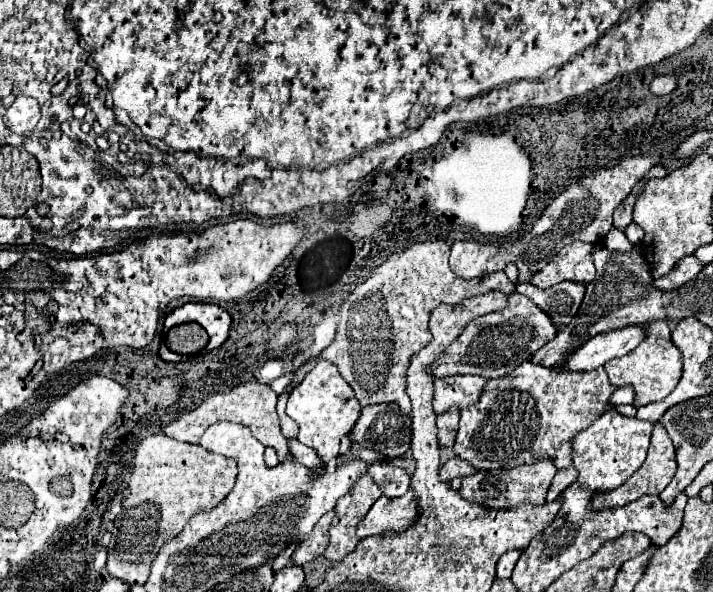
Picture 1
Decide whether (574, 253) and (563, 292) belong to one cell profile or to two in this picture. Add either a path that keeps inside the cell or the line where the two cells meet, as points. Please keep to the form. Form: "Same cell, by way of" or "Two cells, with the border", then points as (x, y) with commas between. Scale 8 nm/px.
Two cells, with the border (530, 283), (537, 285), (542, 289), (553, 287), (554, 285), (557, 285), (558, 283), (564, 281), (571, 281), (577, 284), (585, 284)

